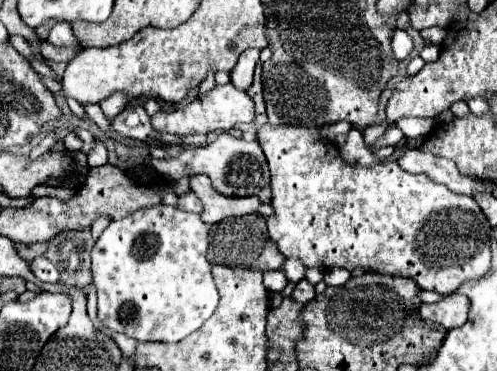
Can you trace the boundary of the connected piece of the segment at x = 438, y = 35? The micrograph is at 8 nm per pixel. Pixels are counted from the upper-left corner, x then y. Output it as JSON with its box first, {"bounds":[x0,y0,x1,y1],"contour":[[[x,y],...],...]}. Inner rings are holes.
{"bounds":[420,27,446,45],"contour":[[[428,27],[428,29],[420,31],[420,35],[422,35],[424,41],[430,41],[434,45],[442,45],[444,39],[446,39],[446,29],[442,29],[442,27]]]}

